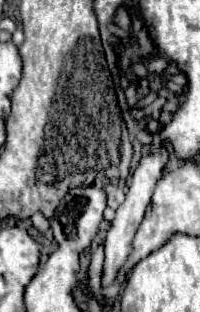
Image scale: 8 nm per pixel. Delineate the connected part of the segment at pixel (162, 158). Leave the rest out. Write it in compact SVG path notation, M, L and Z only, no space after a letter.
M159 145L157 151L153 153L147 153L141 157L139 165L135 167L135 171L131 173L131 179L129 179L129 185L127 185L127 197L125 201L117 207L115 211L115 219L111 221L111 227L107 229L107 237L105 237L105 265L103 265L103 283L101 285L111 285L113 279L117 277L117 271L119 267L125 263L125 259L129 257L131 253L131 241L143 221L143 215L145 215L145 209L151 201L151 195L153 195L153 189L161 177L161 171L165 169L169 161L169 151L165 145Z

